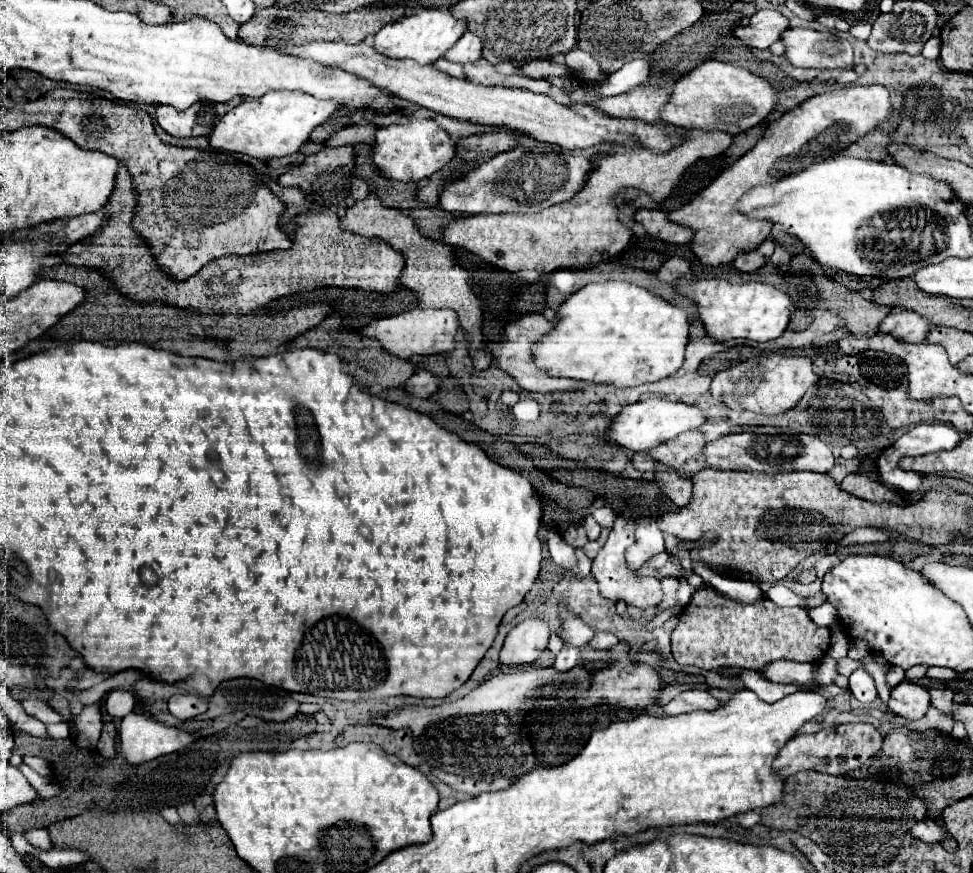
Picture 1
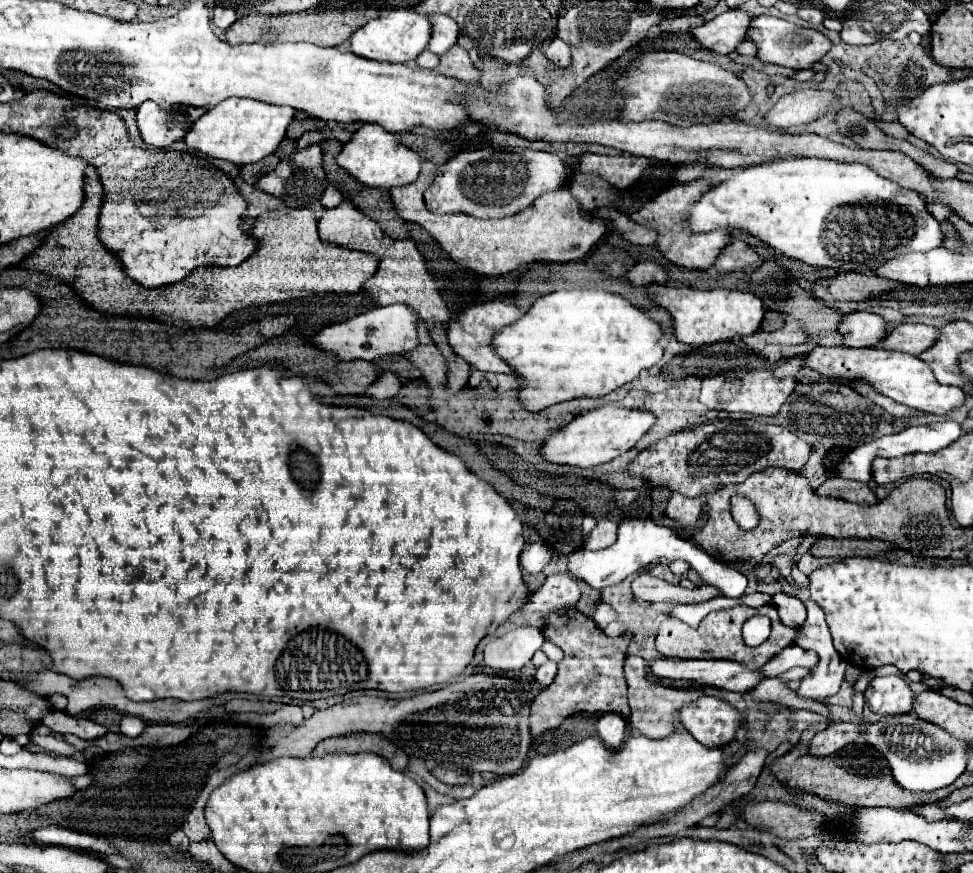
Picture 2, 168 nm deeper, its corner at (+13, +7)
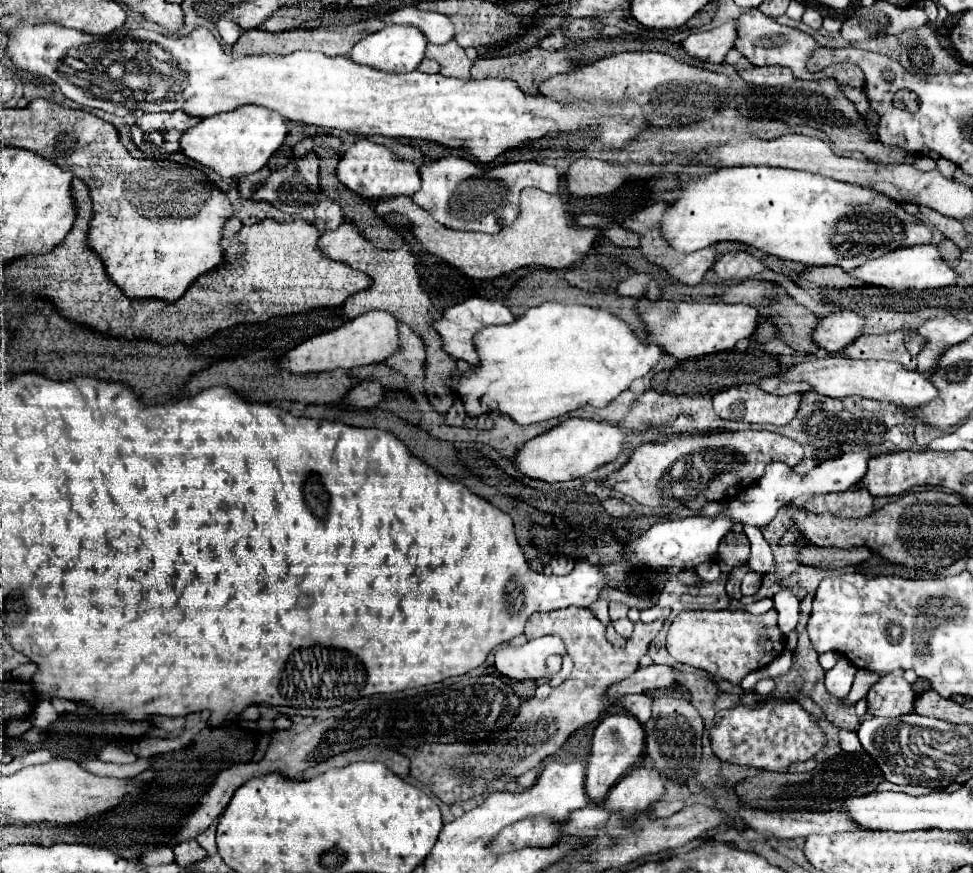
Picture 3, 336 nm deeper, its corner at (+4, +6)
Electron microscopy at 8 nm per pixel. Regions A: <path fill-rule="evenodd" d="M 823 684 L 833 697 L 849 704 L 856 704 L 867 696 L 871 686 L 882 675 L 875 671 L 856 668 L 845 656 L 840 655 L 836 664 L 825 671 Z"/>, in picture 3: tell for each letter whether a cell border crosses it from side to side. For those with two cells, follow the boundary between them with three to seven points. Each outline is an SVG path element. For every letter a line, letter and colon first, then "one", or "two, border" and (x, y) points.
A: two, border (857, 668), (853, 674), (846, 700)

